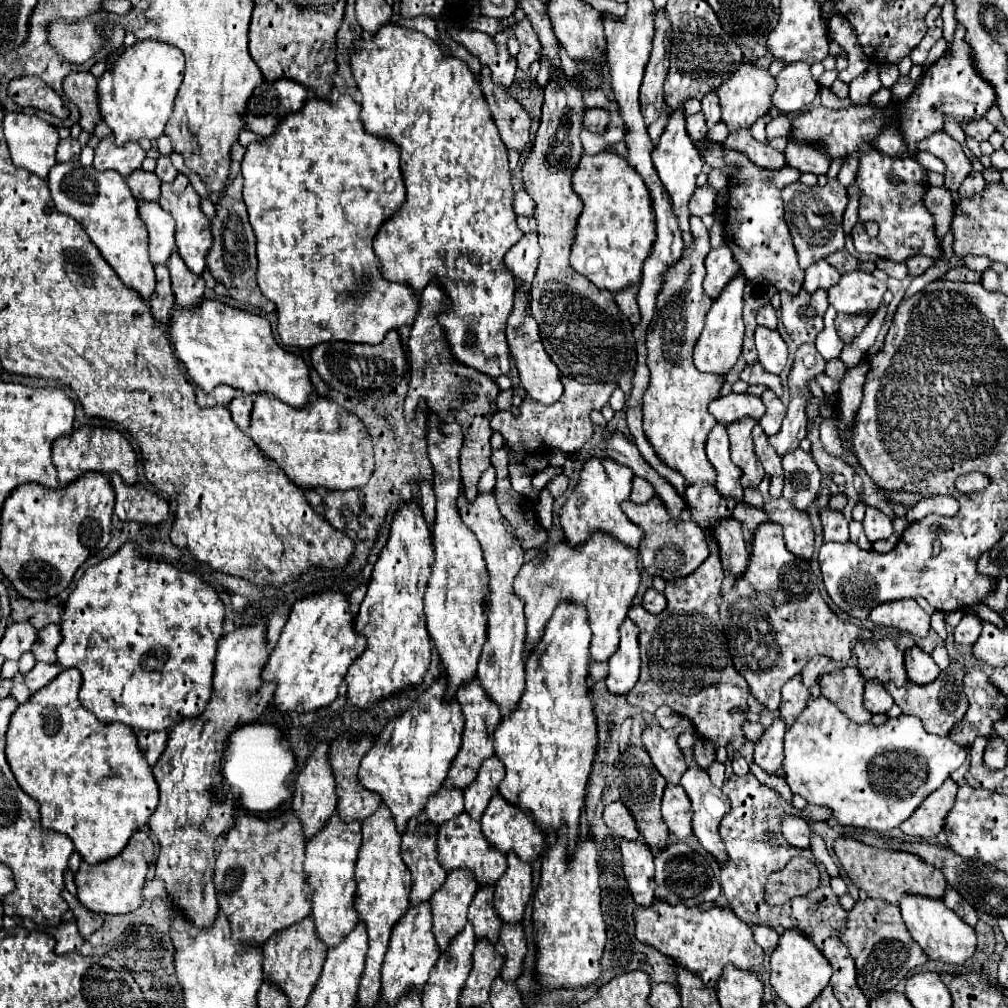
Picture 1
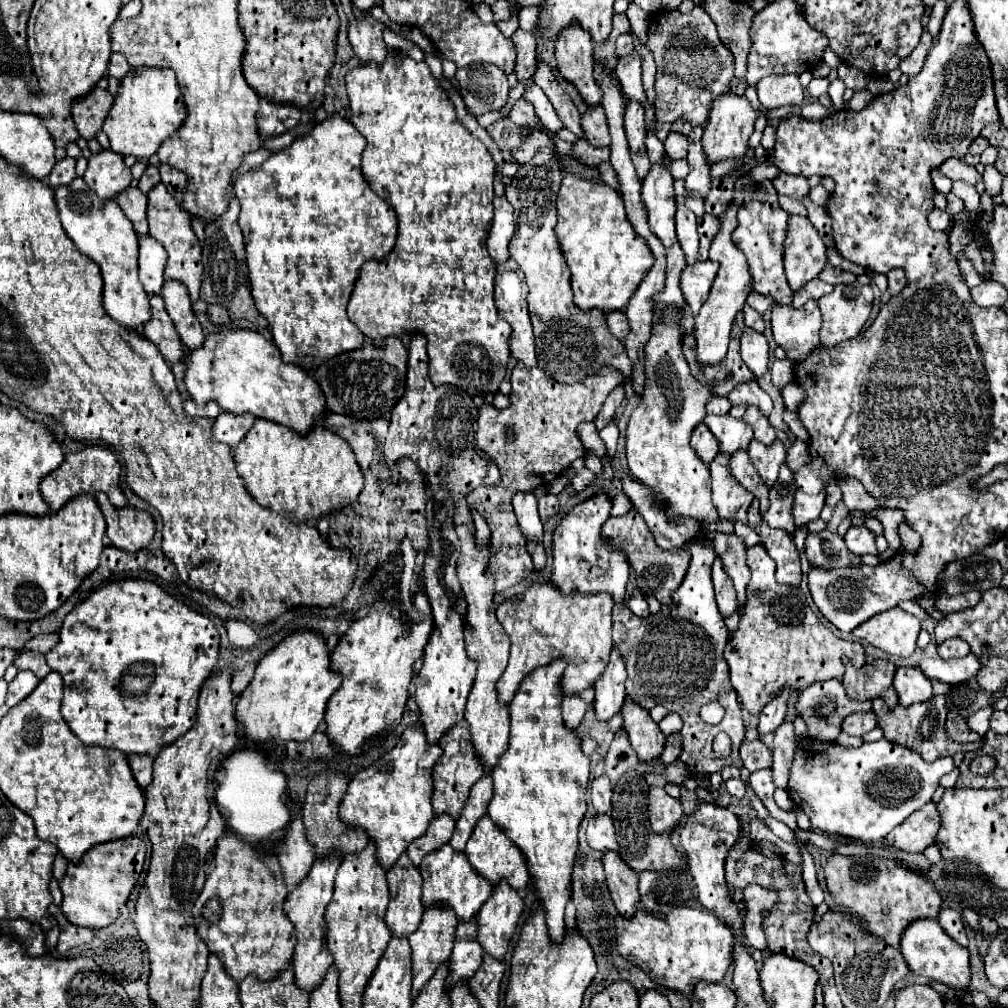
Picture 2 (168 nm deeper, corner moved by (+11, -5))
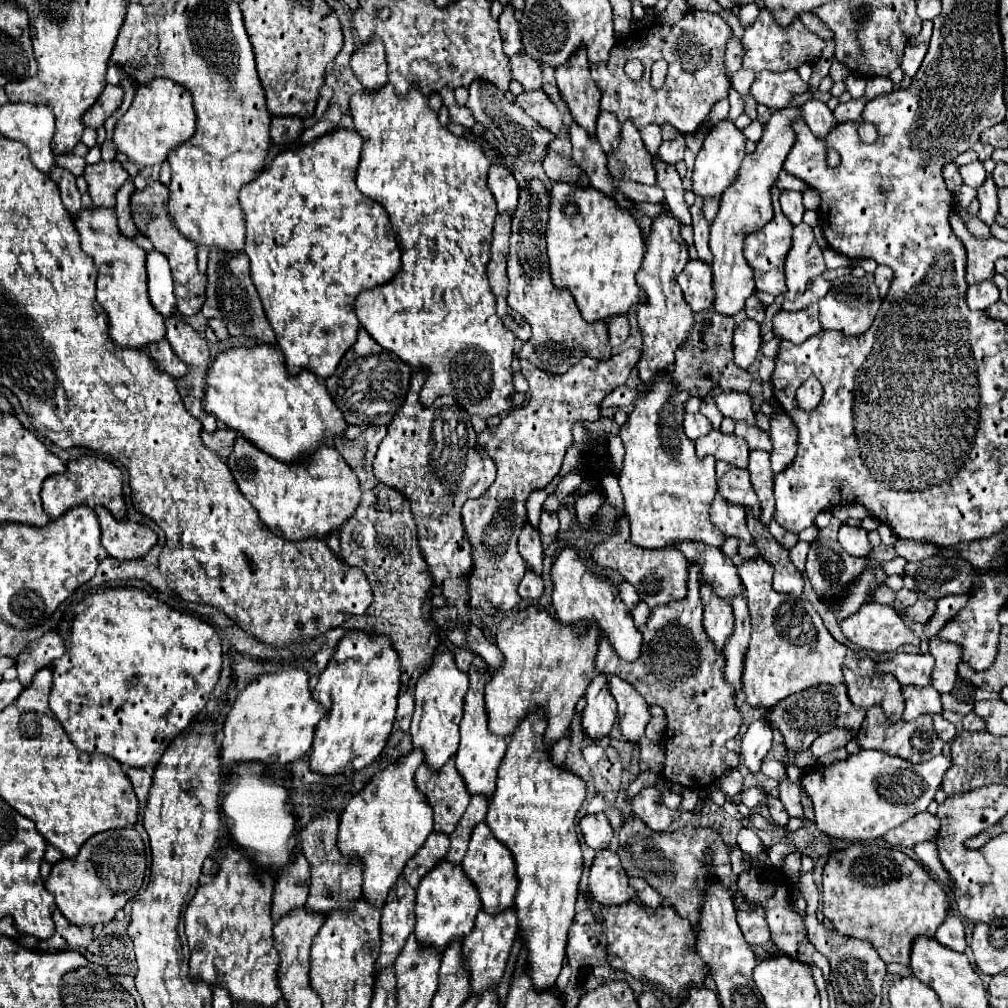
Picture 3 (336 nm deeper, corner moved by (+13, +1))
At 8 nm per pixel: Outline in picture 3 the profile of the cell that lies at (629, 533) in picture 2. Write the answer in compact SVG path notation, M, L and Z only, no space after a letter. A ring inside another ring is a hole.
M626 516L614 520L610 538L602 544L598 544L592 550L594 562L598 562L604 568L618 568L620 574L636 586L640 598L650 606L668 604L672 600L682 600L686 596L686 582L688 582L688 562L686 556L672 546L670 550L642 550L640 546L634 546L630 542L630 528L626 526Z

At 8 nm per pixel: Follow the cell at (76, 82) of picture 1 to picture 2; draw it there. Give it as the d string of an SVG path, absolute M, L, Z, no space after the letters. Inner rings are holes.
M96 88L92 90L92 94L84 96L84 100L78 100L72 106L72 116L82 138L86 140L96 138L96 134L102 130L102 124L112 104L114 104L114 96L108 90Z

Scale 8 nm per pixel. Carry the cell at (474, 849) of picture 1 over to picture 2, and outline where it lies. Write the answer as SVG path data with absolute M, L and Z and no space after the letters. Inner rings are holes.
M444 844L440 850L424 856L422 866L420 866L420 874L422 874L422 880L424 880L424 884L422 884L422 904L426 908L432 908L432 906L452 908L456 912L458 922L472 920L478 914L480 906L492 894L492 884L488 884L488 880L478 876L476 870L468 864L466 854L452 850L450 844Z

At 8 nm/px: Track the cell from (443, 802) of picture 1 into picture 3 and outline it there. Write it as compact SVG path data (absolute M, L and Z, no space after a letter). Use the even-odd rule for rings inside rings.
M432 832L426 838L424 846L418 850L418 854L414 854L414 858L410 858L410 862L406 862L406 866L404 866L406 880L416 888L420 878L446 856L448 848L450 848L450 836Z

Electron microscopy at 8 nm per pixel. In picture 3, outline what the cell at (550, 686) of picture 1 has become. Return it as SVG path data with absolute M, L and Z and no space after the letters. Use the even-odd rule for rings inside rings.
M542 708L534 710L532 714L526 714L522 722L516 726L514 734L508 740L508 752L504 756L504 762L498 768L496 790L488 802L486 814L486 824L490 826L492 834L510 848L516 862L518 892L514 898L514 910L520 922L520 930L526 936L528 974L538 990L554 986L562 970L562 960L566 956L566 938L574 918L578 882L582 876L582 852L574 818L586 798L584 780L566 766L558 766L552 762L550 748L544 742L544 732L546 732L546 714L542 714Z

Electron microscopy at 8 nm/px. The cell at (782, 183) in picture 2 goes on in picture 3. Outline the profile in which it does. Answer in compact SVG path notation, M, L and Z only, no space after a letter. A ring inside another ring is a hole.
M782 190L780 192L780 206L784 216L792 222L792 224L800 224L802 222L802 214L804 214L804 204L802 204L802 192L796 190Z

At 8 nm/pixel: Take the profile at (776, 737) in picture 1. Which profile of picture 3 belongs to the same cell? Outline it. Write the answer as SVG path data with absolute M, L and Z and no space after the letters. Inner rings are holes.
M768 794L768 810L770 810L770 816L774 822L778 822L780 826L788 824L788 812L786 812L784 804L778 798L772 798L770 794Z

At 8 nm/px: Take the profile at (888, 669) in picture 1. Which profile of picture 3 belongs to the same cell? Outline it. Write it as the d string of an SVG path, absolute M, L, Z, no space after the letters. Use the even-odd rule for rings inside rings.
M850 670L844 672L848 696L860 708L870 708L880 704L892 722L898 722L904 712L904 698L900 692L900 682L894 674L872 674L854 676Z

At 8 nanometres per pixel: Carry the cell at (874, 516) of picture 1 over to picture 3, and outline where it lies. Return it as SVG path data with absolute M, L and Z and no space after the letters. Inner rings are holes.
M842 524L838 532L838 542L852 556L868 556L872 552L872 544L868 540L868 532L858 526Z

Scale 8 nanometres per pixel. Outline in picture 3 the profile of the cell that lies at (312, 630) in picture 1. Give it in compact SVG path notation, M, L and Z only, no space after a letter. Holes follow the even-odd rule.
M294 666L284 672L264 674L238 692L222 728L224 738L220 756L224 770L248 760L286 764L302 758L310 750L316 724L326 714L326 708L314 700L308 682L308 672Z

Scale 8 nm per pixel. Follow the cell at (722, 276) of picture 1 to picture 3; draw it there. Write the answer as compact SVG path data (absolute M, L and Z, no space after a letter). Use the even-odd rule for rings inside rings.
M690 260L682 270L682 274L678 274L678 284L692 312L702 312L712 306L714 290L712 290L710 264L702 260Z

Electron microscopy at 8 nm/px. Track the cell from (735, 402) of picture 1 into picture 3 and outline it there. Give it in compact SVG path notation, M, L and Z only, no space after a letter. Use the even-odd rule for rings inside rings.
M712 430L708 436L696 440L696 454L702 458L712 454L716 460L724 460L732 466L746 468L748 466L748 446L744 438L732 434L722 434L720 430Z

